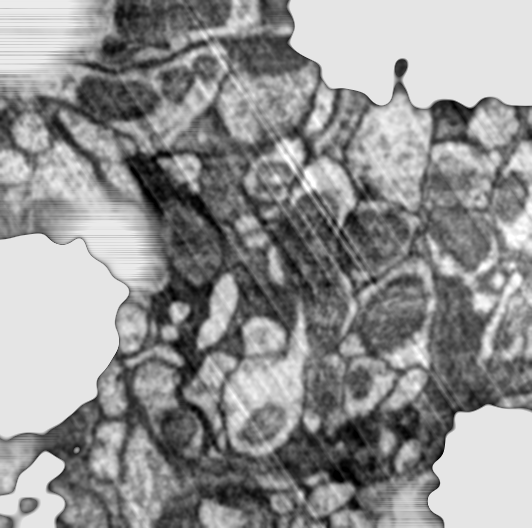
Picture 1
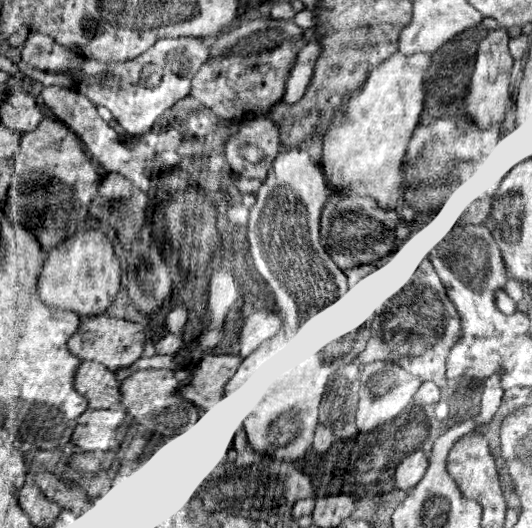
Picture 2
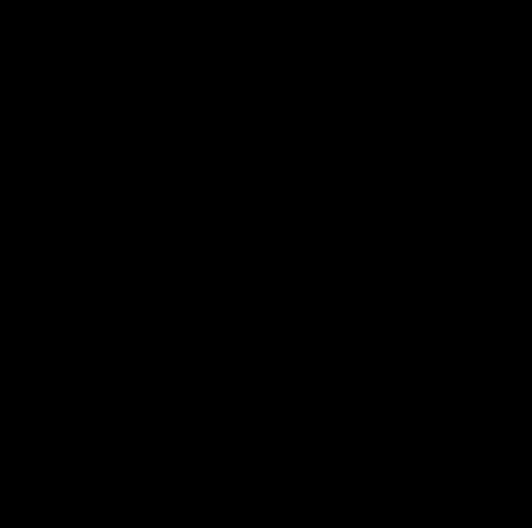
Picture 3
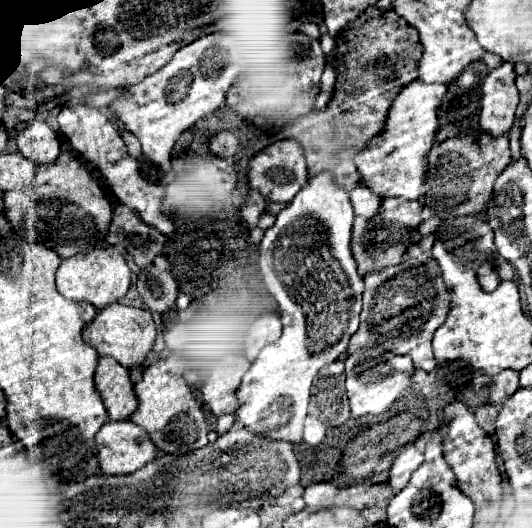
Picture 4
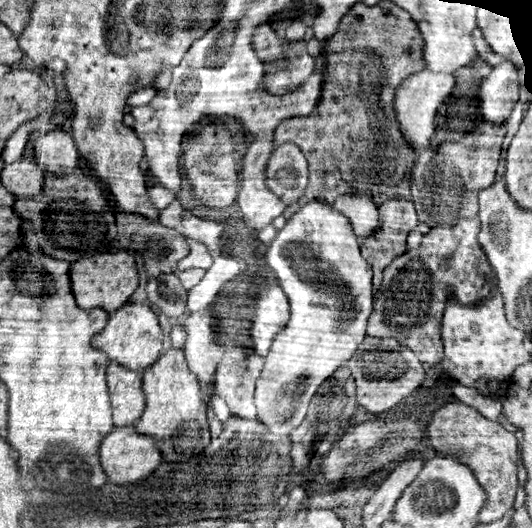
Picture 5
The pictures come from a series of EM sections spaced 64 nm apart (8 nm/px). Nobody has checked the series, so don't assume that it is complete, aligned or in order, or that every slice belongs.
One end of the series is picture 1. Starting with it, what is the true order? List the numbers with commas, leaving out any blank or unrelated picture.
1, 2, 4, 5

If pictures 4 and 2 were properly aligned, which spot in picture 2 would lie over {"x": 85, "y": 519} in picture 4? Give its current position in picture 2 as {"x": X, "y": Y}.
{"x": 62, "y": 483}

